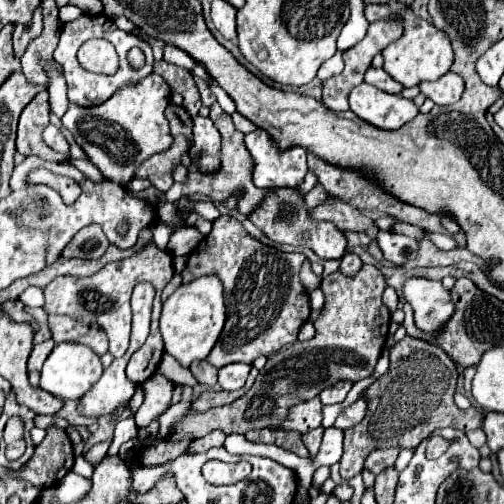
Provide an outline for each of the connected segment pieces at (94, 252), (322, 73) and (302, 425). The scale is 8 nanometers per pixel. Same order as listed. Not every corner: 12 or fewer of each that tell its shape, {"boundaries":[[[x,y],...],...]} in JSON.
{"boundaries":[[[97,225],[83,227],[63,257],[99,259],[109,247]],[[341,53],[319,67],[317,77],[321,81],[339,75],[343,71]],[[321,401],[299,403],[283,423],[299,433],[321,427]]]}

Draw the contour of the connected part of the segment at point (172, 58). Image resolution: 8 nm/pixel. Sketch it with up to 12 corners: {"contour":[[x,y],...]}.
{"contour":[[165,45],[163,59],[193,69],[197,63],[185,57],[181,49]]}

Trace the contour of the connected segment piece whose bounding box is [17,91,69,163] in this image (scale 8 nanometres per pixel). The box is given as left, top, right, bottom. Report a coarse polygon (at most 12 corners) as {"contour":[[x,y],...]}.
{"contour":[[41,91],[19,119],[17,151],[45,161],[67,161],[45,145],[49,95]]}

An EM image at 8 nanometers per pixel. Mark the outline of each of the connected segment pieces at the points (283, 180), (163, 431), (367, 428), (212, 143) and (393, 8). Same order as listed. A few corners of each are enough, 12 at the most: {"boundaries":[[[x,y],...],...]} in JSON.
{"boundaries":[[[259,129],[245,135],[259,189],[297,187],[305,149],[281,153]],[[184,385],[179,403],[159,418],[156,439],[165,440],[173,423],[187,416],[193,389]],[[405,337],[343,431],[343,479],[377,447],[415,449],[435,429],[481,427],[455,407],[457,369]],[[209,117],[193,119],[191,159],[205,173],[219,163],[219,133]],[[366,4],[367,21],[401,21],[383,69],[403,87],[451,69],[447,33],[409,5]]]}

